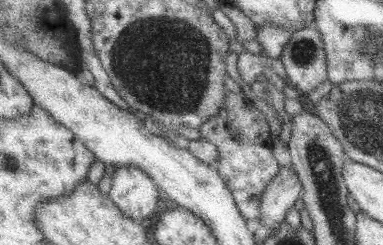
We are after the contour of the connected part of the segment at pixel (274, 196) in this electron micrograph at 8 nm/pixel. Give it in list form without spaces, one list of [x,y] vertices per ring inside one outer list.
[[[283,166],[278,175],[275,176],[274,181],[267,185],[267,191],[263,194],[263,217],[260,223],[263,224],[263,220],[265,219],[270,219],[278,224],[284,223],[285,217],[287,217],[287,213],[289,213],[289,209],[291,209],[303,195],[304,185],[296,168],[294,166],[291,168]]]

